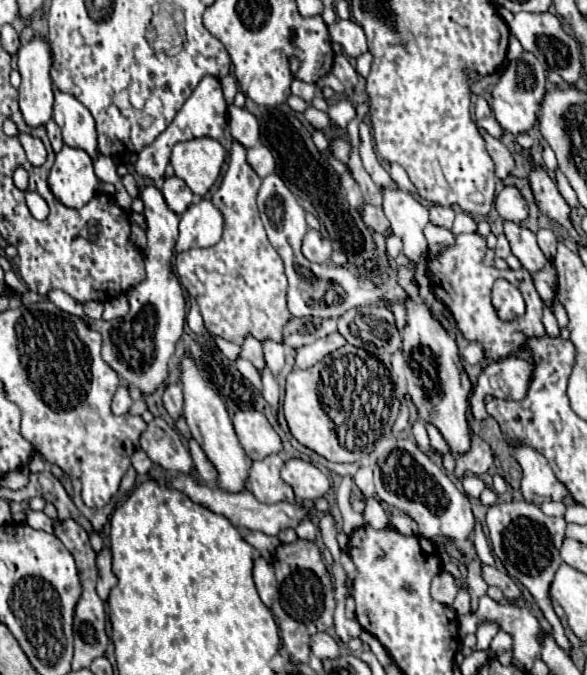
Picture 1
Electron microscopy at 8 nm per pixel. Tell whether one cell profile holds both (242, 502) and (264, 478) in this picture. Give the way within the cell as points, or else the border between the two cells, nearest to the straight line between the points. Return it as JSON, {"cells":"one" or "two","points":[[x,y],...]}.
{"cells":"two","points":[[248,490],[261,503],[275,504],[282,502],[295,502],[296,500]]}

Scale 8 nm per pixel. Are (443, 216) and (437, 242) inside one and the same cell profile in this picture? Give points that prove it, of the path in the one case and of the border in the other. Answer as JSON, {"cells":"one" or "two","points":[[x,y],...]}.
{"cells":"two","points":[[430,222],[433,223],[433,225],[438,225],[439,227],[444,227],[445,229],[451,230]]}

